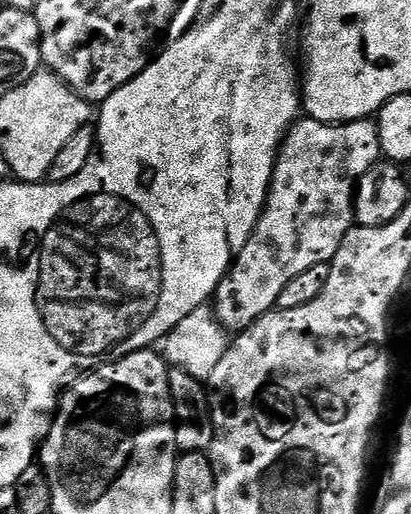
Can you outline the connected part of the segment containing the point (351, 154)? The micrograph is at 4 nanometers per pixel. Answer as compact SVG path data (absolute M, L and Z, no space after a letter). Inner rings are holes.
M308 118L298 119L281 141L277 164L273 168L273 181L269 184L269 197L253 233L233 257L233 264L219 282L211 307L217 323L226 333L236 334L250 328L260 316L277 308L277 299L283 286L310 266L328 264L335 258L343 238L355 224L353 197L355 185L363 174L382 159L377 126L372 119L352 120L350 124L324 124Z

